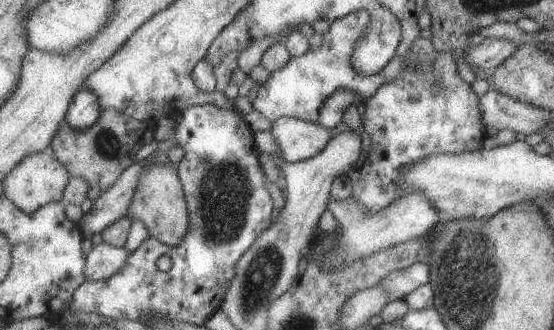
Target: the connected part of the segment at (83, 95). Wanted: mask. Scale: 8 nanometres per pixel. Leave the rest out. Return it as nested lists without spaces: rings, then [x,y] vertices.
[[[84,87],[72,101],[67,119],[72,129],[88,129],[100,120],[102,113],[100,97],[92,89]]]

